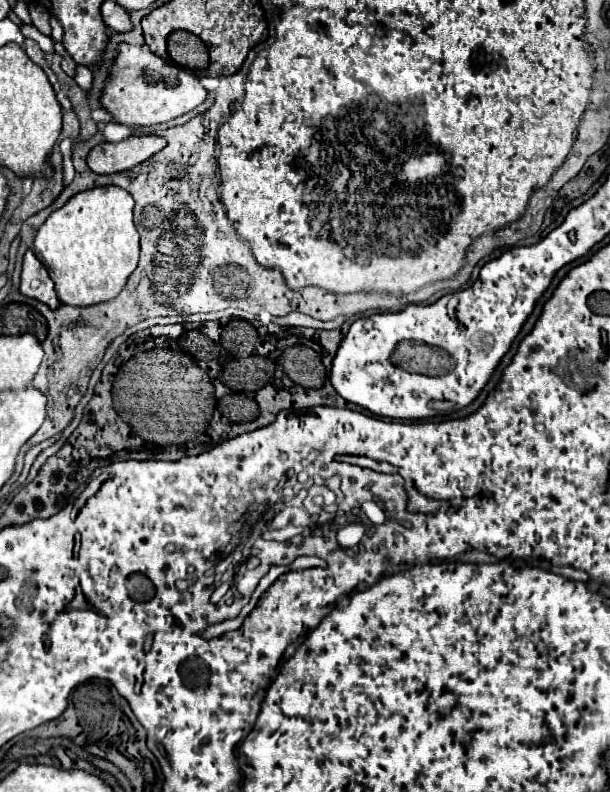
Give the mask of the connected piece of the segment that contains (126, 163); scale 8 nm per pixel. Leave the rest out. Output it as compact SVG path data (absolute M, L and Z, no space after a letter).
M131 135L119 143L101 143L91 149L87 165L99 175L127 171L165 149L167 139L157 135Z

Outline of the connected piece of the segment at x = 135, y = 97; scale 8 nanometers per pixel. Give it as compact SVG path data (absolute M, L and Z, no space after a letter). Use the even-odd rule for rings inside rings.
M123 43L119 47L119 57L113 65L113 77L107 83L101 103L115 117L117 123L123 125L157 125L177 119L207 99L209 91L199 83L199 77L181 69L179 65L171 65L165 59L157 57L149 51L147 45L135 47Z

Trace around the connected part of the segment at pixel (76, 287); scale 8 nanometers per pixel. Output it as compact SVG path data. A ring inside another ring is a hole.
M95 187L73 195L65 207L51 213L41 225L33 251L25 253L19 291L51 309L61 303L89 307L115 299L137 269L137 263L139 233L133 223L133 197L121 187Z

